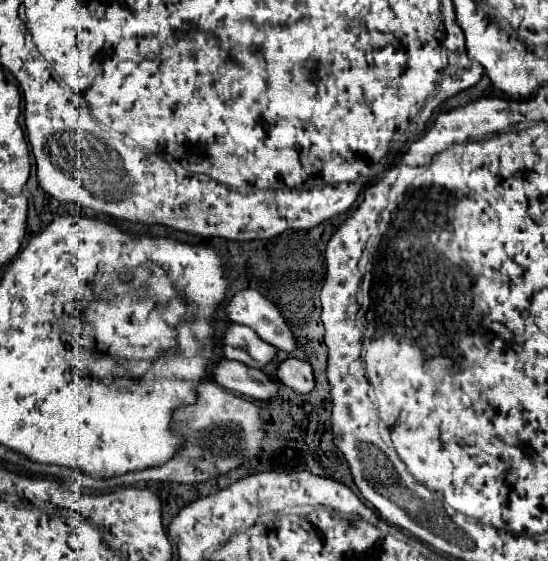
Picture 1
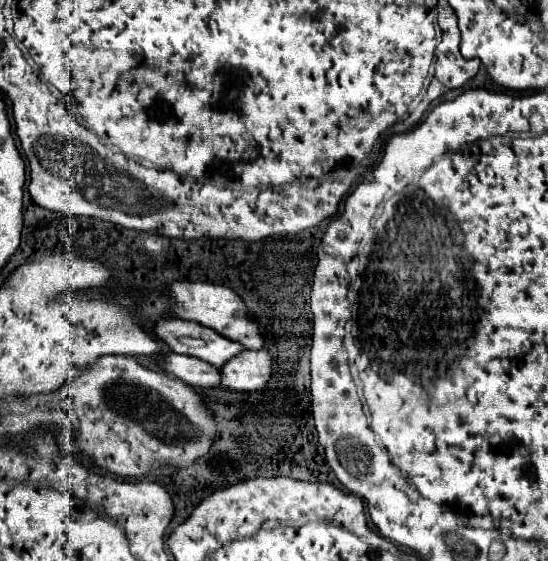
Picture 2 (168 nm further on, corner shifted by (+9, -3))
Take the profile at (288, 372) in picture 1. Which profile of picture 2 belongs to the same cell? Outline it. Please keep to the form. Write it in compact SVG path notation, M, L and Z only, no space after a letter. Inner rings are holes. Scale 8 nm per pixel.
M266 349L244 351L222 367L222 387L228 391L264 391L274 359Z

